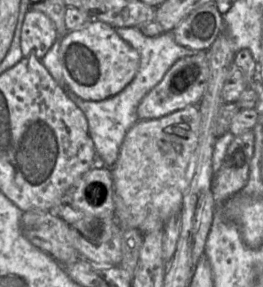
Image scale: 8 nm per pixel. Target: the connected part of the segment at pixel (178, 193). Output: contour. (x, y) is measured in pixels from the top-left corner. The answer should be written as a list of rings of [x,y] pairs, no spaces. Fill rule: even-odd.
[[[194,105],[158,119],[139,120],[128,130],[118,159],[110,168],[115,219],[121,229],[138,229],[142,234],[164,229],[170,217],[181,212],[200,123],[198,106]]]

